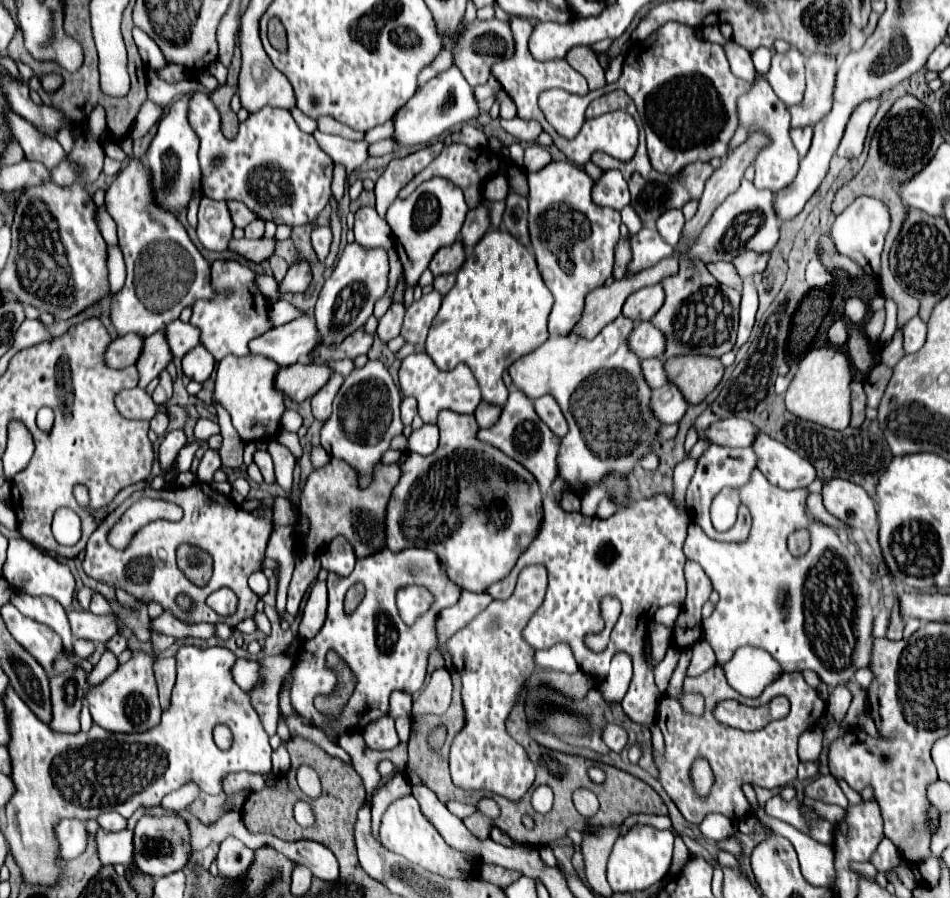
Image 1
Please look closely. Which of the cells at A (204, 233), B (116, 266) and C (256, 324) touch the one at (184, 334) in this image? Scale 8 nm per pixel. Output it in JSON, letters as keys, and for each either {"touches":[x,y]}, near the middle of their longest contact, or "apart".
{"A":"apart","B":"apart","C":{"touches":[198,329]}}

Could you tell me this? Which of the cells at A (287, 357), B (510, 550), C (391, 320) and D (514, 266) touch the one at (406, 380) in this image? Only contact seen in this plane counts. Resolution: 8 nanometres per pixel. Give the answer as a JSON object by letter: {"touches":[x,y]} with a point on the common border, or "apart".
{"A":"apart","B":{"touches":[453,412]},"C":"apart","D":{"touches":[453,368]}}

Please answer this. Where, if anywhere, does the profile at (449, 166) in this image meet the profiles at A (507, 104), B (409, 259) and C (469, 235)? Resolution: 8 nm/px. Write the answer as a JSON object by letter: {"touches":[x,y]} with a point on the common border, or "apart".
{"A":"apart","B":{"touches":[445,178]},"C":{"touches":[477,206]}}

